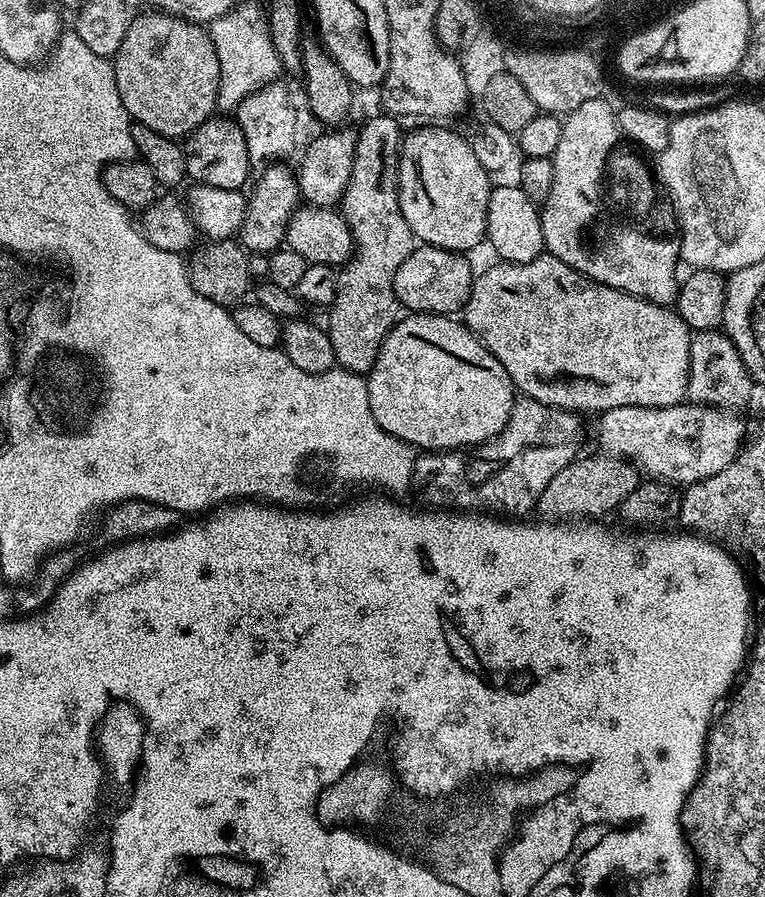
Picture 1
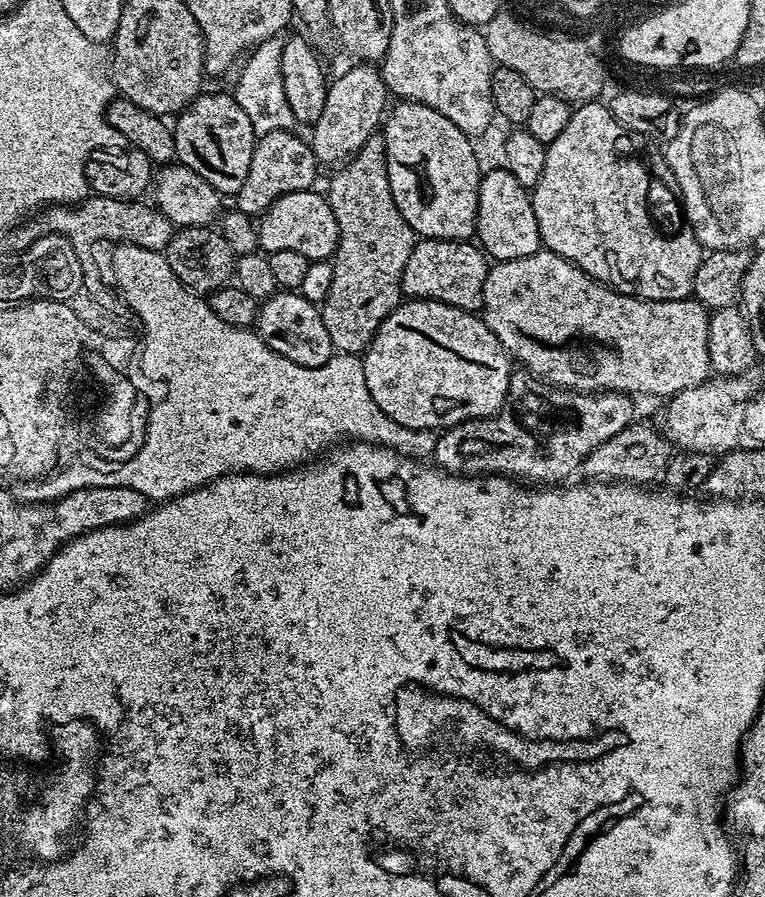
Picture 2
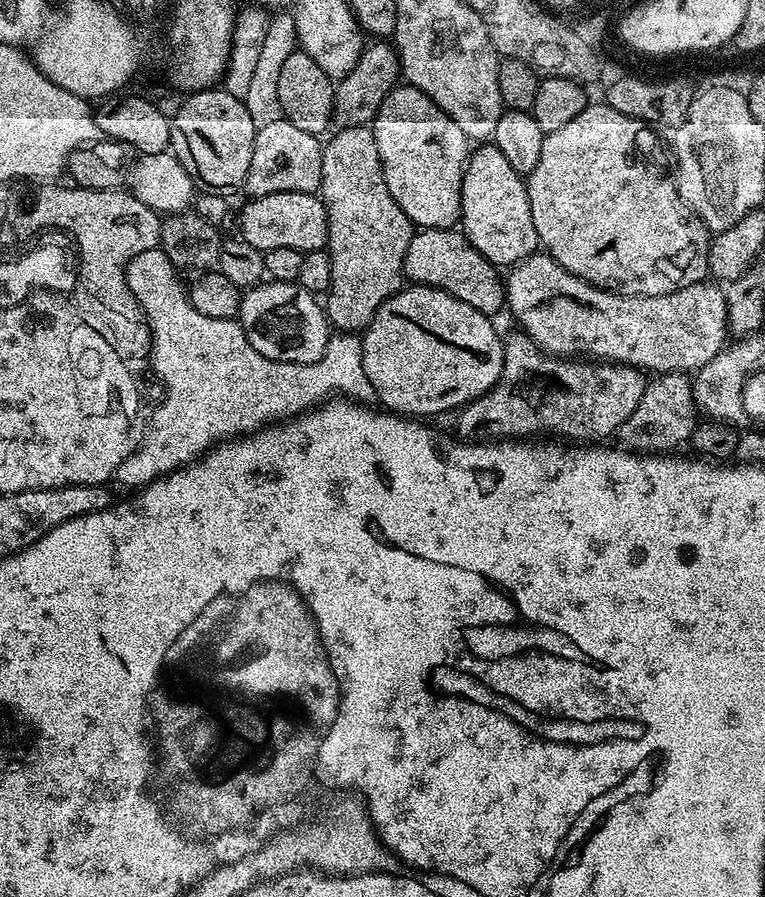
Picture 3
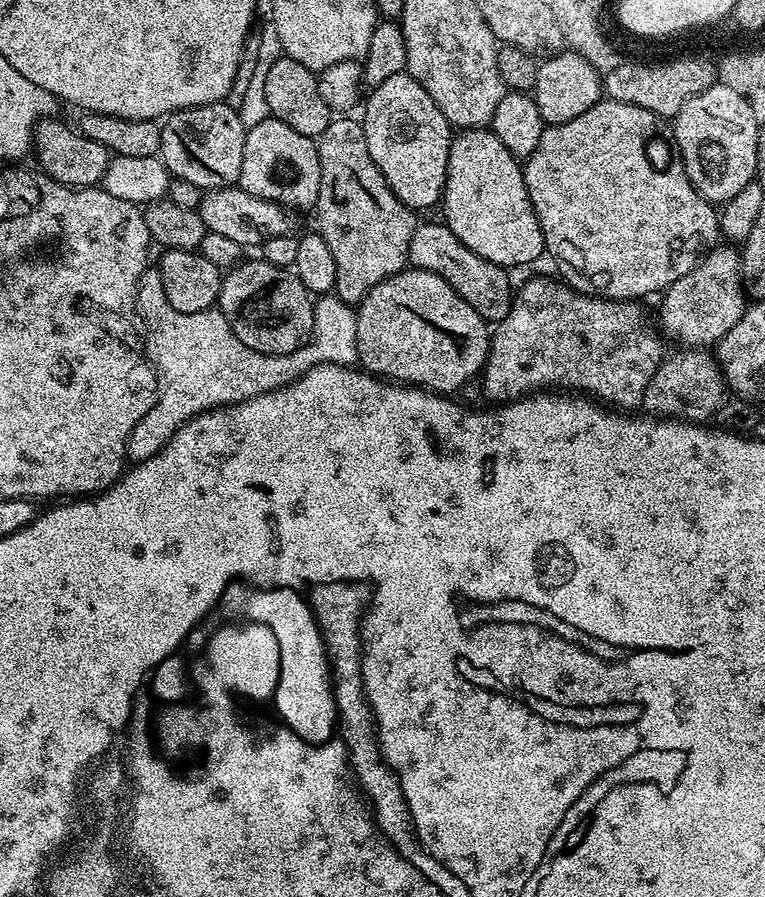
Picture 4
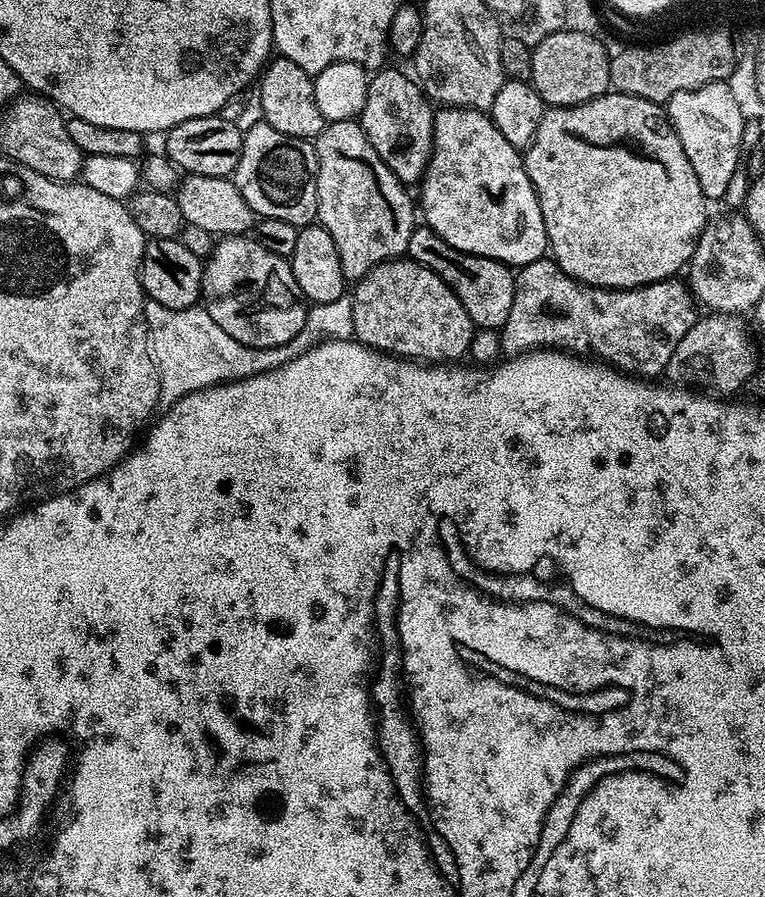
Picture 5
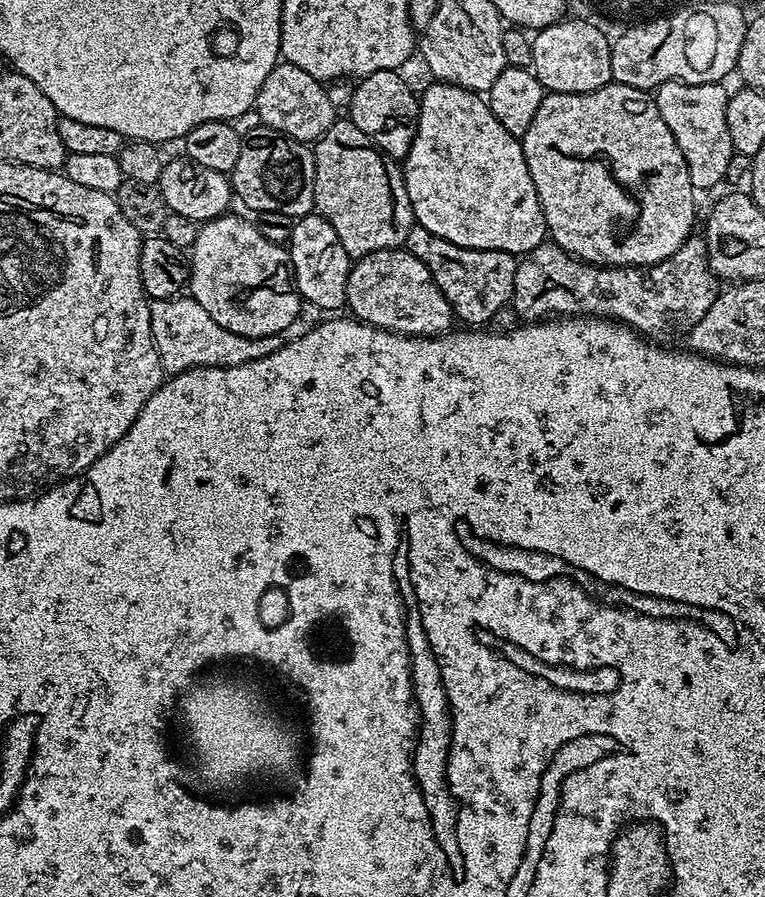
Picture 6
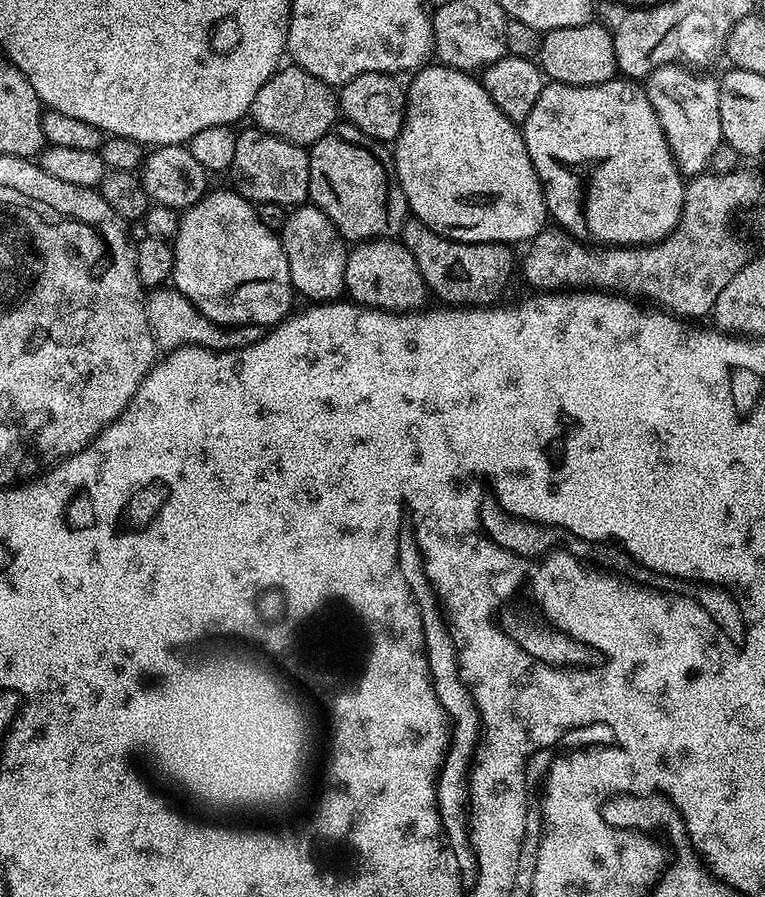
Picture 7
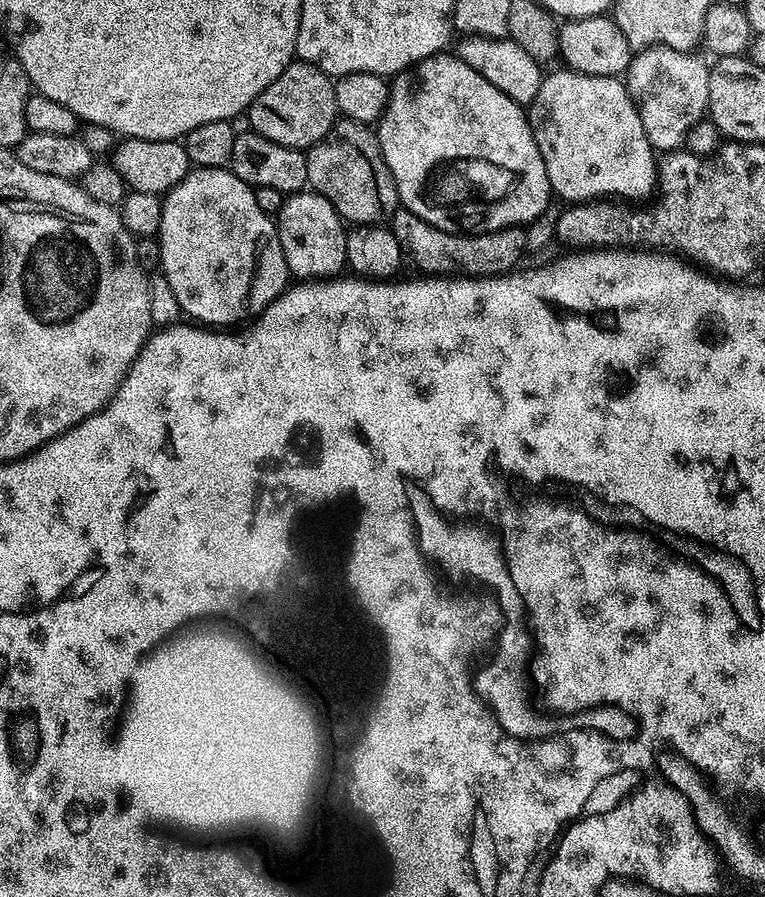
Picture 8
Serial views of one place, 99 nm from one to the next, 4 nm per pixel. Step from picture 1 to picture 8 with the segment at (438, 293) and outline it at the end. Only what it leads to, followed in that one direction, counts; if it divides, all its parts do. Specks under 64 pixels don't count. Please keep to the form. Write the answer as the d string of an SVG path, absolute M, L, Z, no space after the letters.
M403 206L397 208L395 214L392 215L390 227L394 238L398 238L400 243L400 251L405 257L408 256L421 268L421 273L427 274L432 278L481 278L483 276L502 276L517 267L516 264L524 256L524 251L528 248L528 236L523 227L511 226L512 228L500 228L504 226L496 226L493 232L477 231L475 234L467 232L447 232L446 230L438 230L438 226L434 226L430 222L426 222L422 218L418 218L418 214L414 214L409 208Z

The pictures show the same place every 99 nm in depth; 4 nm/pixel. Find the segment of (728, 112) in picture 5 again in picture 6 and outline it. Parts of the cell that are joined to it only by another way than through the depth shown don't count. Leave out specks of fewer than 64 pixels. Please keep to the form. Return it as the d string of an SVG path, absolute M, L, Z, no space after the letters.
M671 80L654 92L658 114L662 114L662 122L670 126L670 134L674 134L674 142L678 142L678 150L682 150L682 158L686 158L690 182L696 190L712 188L715 184L722 183L728 167L732 164L732 158L734 159L726 120L730 92L724 87L723 83L683 84L681 80Z

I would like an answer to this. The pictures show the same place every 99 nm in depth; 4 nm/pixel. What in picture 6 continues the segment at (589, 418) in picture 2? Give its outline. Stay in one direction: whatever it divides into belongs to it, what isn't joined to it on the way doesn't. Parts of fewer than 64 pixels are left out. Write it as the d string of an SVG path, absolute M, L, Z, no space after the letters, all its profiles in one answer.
M693 234L670 258L652 264L648 268L606 268L598 264L587 264L576 256L569 256L555 242L539 244L534 250L519 257L514 274L511 311L516 311L521 321L539 322L545 318L567 318L569 316L603 316L628 325L633 332L653 341L668 342L671 336L683 337L702 318L706 310L714 306L718 295L718 277L708 265L708 247L703 235Z

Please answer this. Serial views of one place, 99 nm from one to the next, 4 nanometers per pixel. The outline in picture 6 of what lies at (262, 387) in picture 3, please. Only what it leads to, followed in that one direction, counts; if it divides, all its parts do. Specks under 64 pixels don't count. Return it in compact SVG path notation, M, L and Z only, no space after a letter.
M180 294L173 299L153 299L151 303L153 328L160 351L164 352L164 362L177 372L191 368L242 366L266 354L274 354L282 343L280 336L246 338L218 326L218 322L214 322L214 318L210 318L210 314L206 314L206 310L202 310L202 306L198 306L198 302L188 294Z

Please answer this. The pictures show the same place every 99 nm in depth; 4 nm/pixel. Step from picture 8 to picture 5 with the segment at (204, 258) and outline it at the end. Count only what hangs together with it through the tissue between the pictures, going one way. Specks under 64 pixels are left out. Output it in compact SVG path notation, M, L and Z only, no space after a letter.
M248 234L226 236L217 239L212 252L203 261L204 283L202 293L203 307L208 309L210 318L230 334L238 338L247 348L273 348L282 346L302 330L308 317L309 301L304 299L302 290L292 273L291 263L278 254L270 254L266 246Z

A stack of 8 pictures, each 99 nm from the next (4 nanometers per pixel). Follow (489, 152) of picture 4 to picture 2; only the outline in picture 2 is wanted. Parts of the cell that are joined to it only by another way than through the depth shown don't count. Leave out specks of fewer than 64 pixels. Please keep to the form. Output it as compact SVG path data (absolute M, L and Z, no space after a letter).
M503 166L492 168L489 172L487 169L481 175L474 236L479 247L496 262L526 258L541 251L538 218L534 218L529 189L520 185L518 178L514 178L514 174L510 174Z

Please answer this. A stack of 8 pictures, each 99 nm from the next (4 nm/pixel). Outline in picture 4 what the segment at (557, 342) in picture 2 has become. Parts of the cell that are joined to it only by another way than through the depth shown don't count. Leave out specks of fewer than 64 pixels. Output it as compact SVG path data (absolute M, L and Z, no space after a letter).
M713 247L700 257L699 262L690 270L690 274L682 274L678 282L674 282L663 293L664 301L660 304L660 324L658 328L669 341L677 340L680 346L712 346L715 345L727 332L742 318L746 307L746 293L744 279L740 277L741 253L732 248Z

